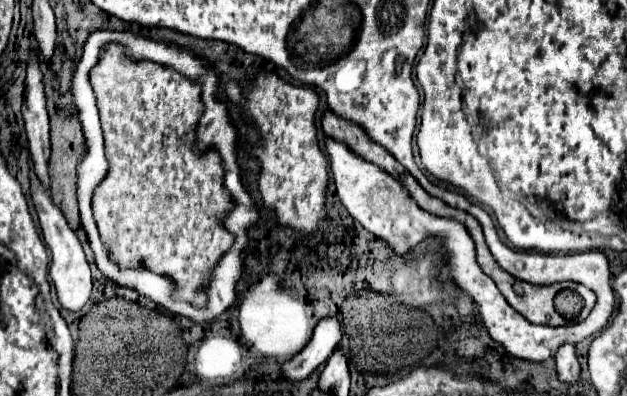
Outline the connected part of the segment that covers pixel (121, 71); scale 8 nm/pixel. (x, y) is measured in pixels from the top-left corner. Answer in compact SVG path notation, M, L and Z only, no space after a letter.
M106 46L102 62L90 72L90 82L98 98L106 158L110 162L110 174L102 180L98 190L94 190L94 218L102 238L106 238L106 246L114 250L114 260L120 266L146 262L150 270L174 278L174 284L178 286L176 298L204 306L206 296L202 294L202 284L208 270L232 242L232 236L220 224L220 218L230 212L234 204L222 182L218 154L208 152L198 156L192 152L194 126L202 114L198 84L154 62L126 62L126 58L122 58L122 46Z

